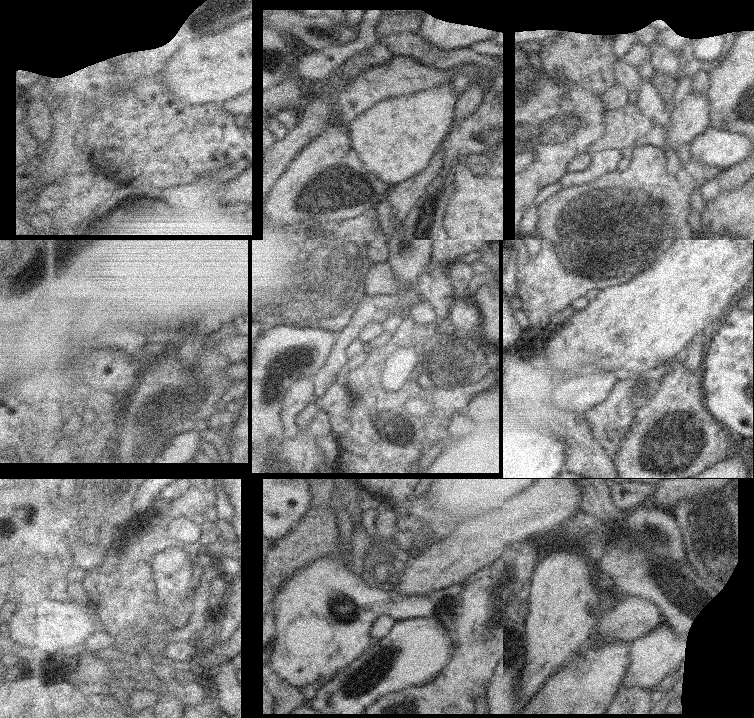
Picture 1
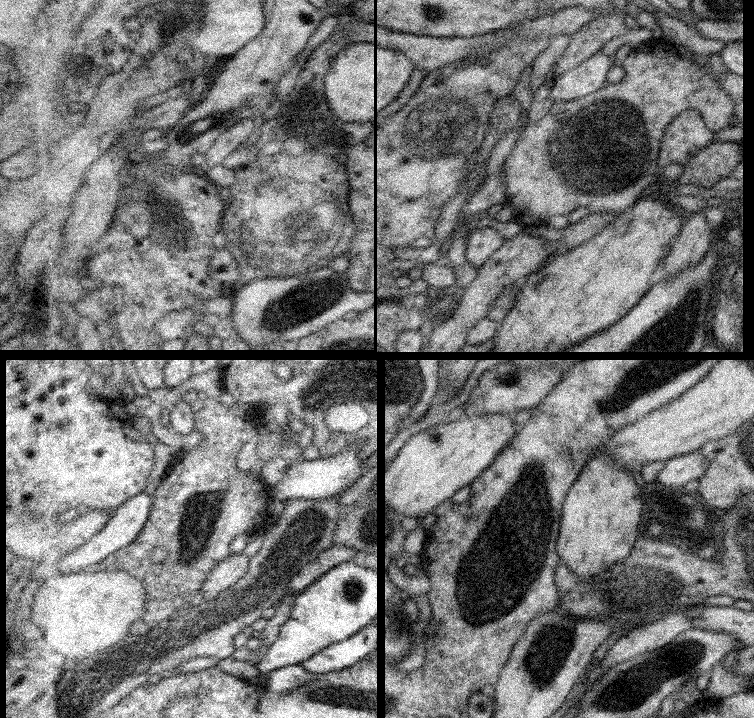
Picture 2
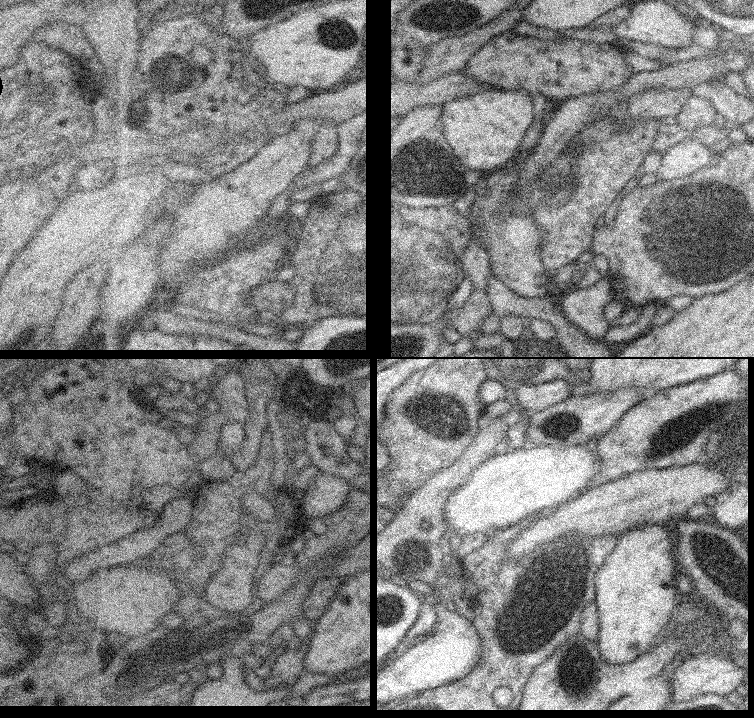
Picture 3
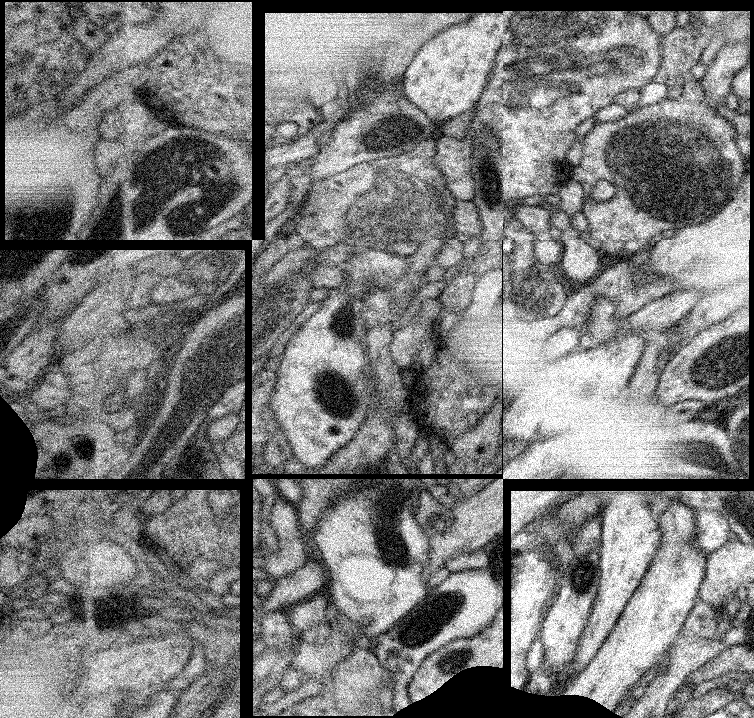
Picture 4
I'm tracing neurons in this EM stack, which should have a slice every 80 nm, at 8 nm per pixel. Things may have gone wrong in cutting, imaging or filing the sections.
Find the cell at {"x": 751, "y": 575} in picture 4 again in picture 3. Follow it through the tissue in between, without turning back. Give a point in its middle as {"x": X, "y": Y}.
{"x": 708, "y": 674}

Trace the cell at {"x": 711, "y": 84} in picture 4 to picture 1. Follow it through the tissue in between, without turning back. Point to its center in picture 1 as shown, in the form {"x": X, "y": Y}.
{"x": 693, "y": 117}

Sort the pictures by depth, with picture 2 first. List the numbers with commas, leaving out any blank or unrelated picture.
2, 3, 1, 4

